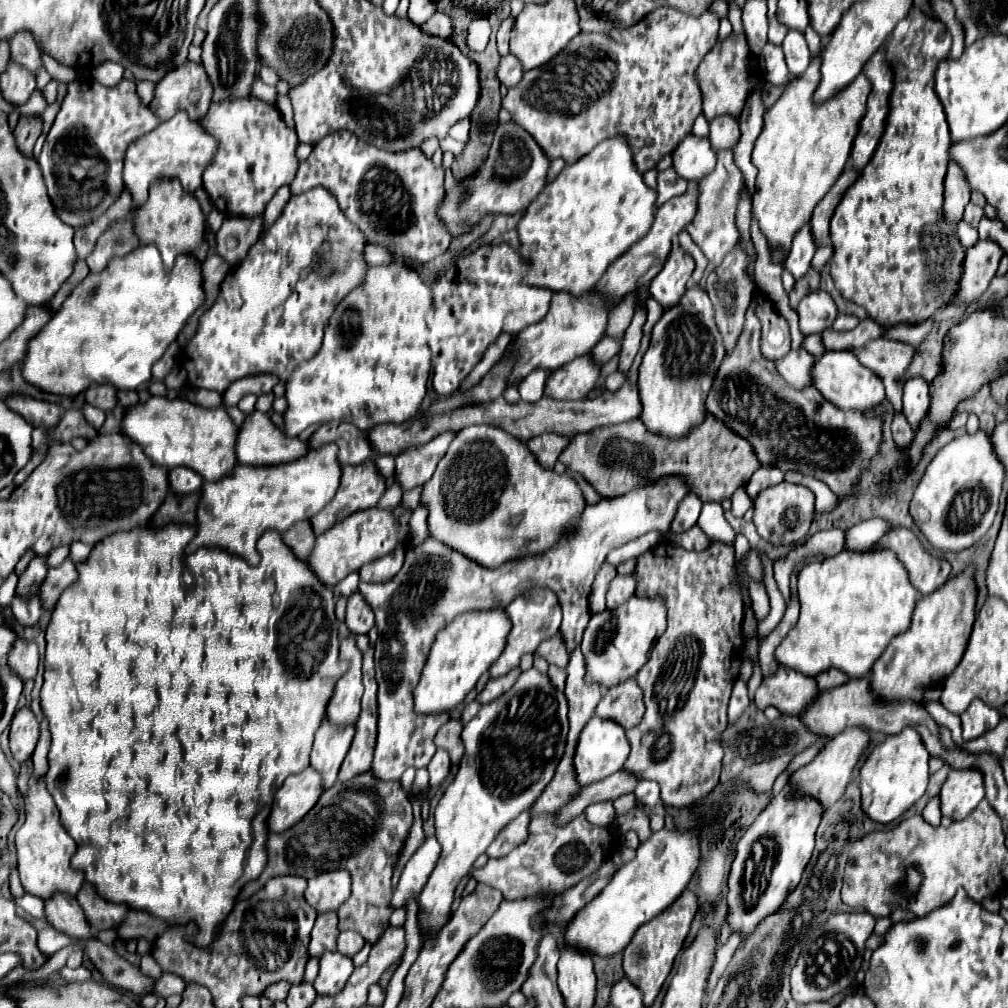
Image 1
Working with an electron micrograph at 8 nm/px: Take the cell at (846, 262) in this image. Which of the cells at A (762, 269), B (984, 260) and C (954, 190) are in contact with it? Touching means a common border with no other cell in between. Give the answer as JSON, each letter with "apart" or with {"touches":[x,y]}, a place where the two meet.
{"A":"apart","B":{"touches":[962,272]},"C":{"touches":[943,198]}}

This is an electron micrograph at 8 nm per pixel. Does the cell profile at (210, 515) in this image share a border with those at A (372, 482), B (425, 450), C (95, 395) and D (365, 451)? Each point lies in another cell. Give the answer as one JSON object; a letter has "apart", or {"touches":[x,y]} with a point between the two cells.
{"A":{"touches":[332,497]},"B":"apart","C":"apart","D":{"touches":[335,445]}}

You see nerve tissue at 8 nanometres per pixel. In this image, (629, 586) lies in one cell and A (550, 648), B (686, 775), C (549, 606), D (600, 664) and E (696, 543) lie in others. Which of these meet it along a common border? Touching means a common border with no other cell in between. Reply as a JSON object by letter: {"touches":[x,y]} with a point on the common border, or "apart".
{"A":"apart","B":{"touches":[636,582]},"C":"apart","D":{"touches":[622,603]},"E":"apart"}

